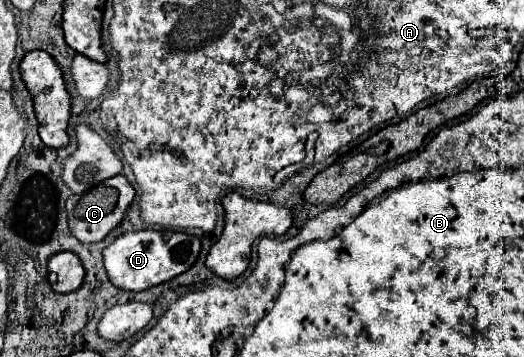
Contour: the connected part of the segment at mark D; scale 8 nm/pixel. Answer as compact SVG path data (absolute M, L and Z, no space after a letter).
M133 231L115 237L103 249L103 265L107 269L109 281L117 289L125 291L145 291L153 285L169 281L181 273L185 273L201 251L201 241L195 235L177 233L177 231Z

